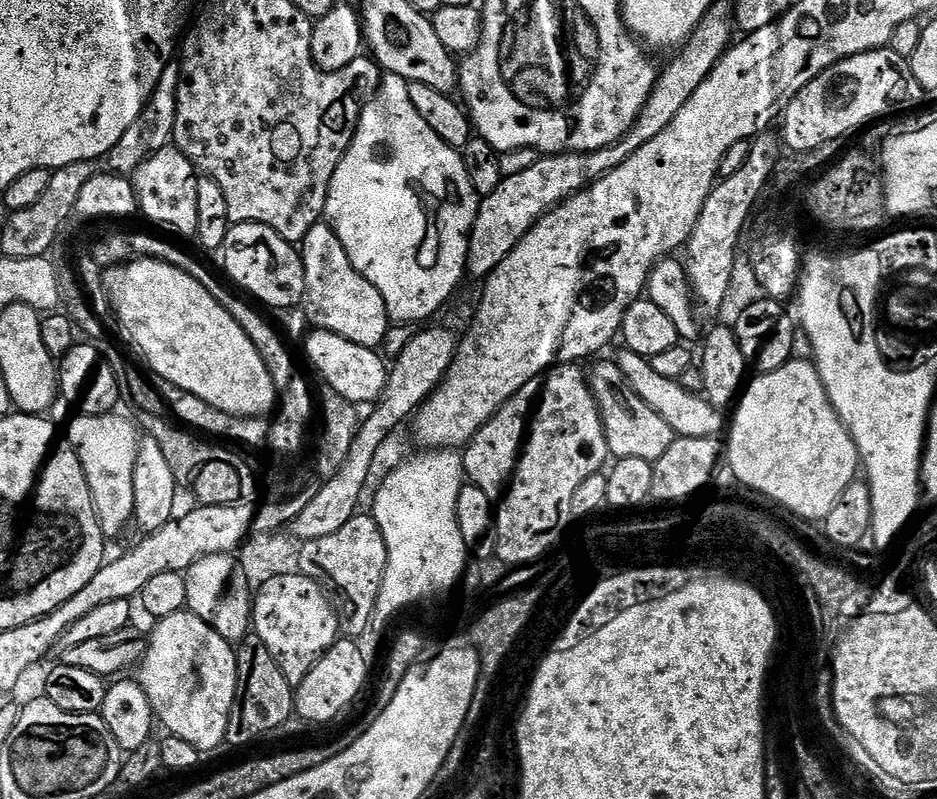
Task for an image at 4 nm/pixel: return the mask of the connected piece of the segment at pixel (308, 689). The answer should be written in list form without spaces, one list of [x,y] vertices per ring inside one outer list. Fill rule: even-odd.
[[[340,638],[322,654],[322,658],[306,674],[301,684],[294,688],[294,712],[297,717],[312,724],[328,724],[339,712],[344,712],[360,696],[364,683],[368,680],[370,666],[362,658],[359,643],[352,638]]]

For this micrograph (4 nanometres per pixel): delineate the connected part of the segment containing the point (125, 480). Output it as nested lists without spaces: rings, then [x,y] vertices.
[[[73,415],[73,420],[68,424],[68,433],[66,432],[68,444],[76,451],[82,462],[82,470],[90,486],[102,534],[106,538],[118,535],[127,526],[128,520],[130,524],[134,516],[134,462],[138,428],[133,421],[132,425],[130,421],[116,415]]]

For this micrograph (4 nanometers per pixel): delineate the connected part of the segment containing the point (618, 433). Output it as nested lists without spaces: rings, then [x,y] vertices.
[[[612,384],[591,385],[592,397],[596,400],[596,408],[602,418],[609,453],[616,458],[642,458],[653,462],[662,458],[662,454],[666,454],[666,450],[670,450],[672,443],[677,440],[676,431],[659,414],[654,414],[654,410],[650,410],[650,406],[642,402],[642,398],[620,388],[615,388]]]

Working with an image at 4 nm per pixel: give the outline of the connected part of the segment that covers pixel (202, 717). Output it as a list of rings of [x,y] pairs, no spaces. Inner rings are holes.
[[[187,610],[179,612],[178,614],[170,614],[155,626],[157,628],[153,630],[152,637],[149,638],[148,644],[146,640],[146,651],[143,653],[142,659],[138,664],[138,669],[140,668],[138,687],[144,691],[146,698],[150,698],[153,717],[155,717],[159,723],[161,720],[161,722],[168,727],[167,731],[171,733],[171,735],[182,738],[182,742],[190,742],[190,746],[194,746],[201,754],[208,754],[208,752],[214,751],[219,744],[223,745],[225,743],[228,734],[230,714],[236,701],[236,653],[233,645],[229,643],[229,641],[223,640],[223,638],[216,633],[216,629],[212,628],[206,622],[202,622],[202,618],[198,618],[193,612]]]

